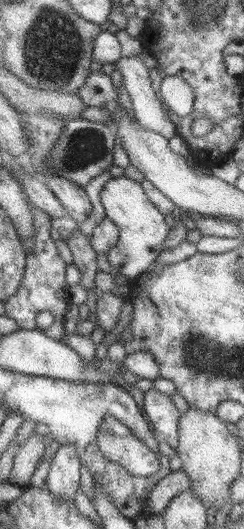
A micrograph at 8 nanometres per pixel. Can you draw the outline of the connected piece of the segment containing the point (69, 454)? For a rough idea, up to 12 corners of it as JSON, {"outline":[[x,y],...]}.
{"outline":[[71,445],[50,454],[45,483],[52,497],[73,501],[80,484]]}

